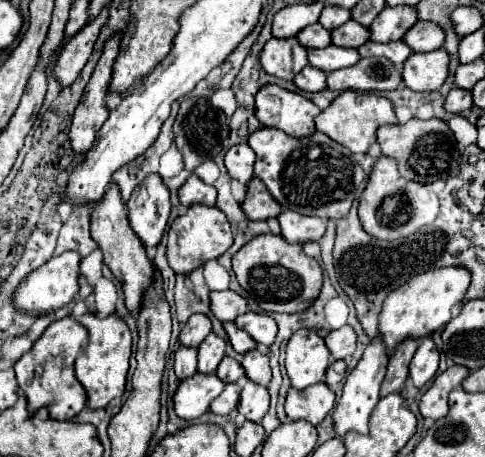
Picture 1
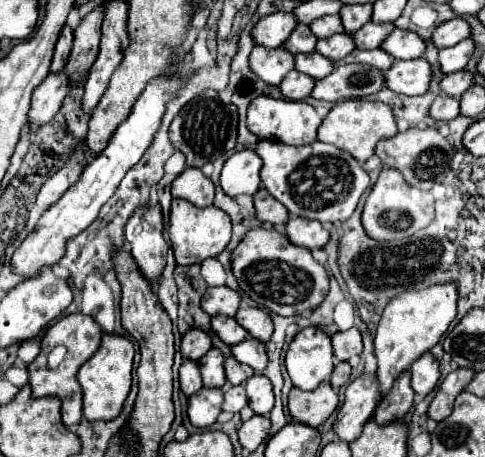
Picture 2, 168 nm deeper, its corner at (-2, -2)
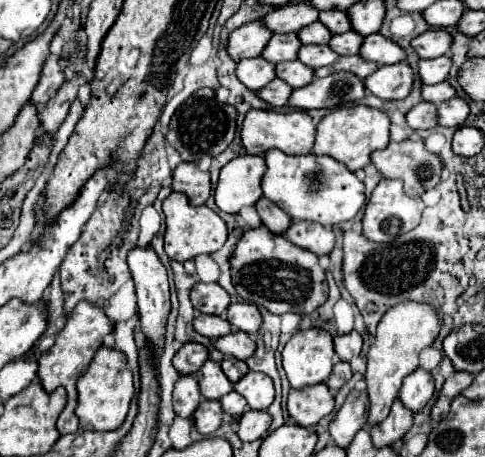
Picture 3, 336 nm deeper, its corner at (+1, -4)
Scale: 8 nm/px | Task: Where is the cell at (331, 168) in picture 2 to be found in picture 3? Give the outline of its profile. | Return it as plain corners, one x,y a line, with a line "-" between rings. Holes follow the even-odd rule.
279,150
265,154
267,172
263,176
263,196
275,202
293,220
311,220
333,226
351,220
365,204
365,184
347,172
347,166
331,156
287,156

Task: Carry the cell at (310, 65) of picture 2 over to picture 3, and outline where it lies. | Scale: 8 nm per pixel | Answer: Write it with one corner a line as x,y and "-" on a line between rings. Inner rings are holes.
299,60
279,62
279,64
275,66
275,74
277,74
277,78
281,78
283,82
287,82
291,88
307,86
307,84
313,80
313,70
307,68
305,64
301,64

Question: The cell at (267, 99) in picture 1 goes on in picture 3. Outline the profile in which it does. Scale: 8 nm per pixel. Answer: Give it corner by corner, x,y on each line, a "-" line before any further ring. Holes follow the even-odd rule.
251,110
245,116
241,128
241,142
247,154
263,156
271,148
279,148
285,154
311,154
315,142
315,124
307,116
307,112
267,112
267,110

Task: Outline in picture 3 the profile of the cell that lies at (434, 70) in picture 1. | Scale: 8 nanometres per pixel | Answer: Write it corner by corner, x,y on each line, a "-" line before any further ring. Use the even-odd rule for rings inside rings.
405,62
379,66
371,76
363,80
365,88
381,100
401,100
411,92
413,72

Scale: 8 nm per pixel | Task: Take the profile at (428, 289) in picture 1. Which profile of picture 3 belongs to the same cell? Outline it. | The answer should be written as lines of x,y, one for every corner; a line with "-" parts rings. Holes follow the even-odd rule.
405,302
389,308
389,312
381,318
375,334
375,342
367,352
367,394
369,394
369,418
367,426
375,426
389,416
391,404
399,394
403,378
419,368
419,352
433,344
439,334
439,318
433,306

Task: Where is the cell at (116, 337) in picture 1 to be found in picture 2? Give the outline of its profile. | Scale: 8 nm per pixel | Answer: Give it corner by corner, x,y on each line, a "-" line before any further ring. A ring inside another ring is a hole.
102,332
98,352
92,358
88,358
88,362
84,362
78,370
78,382
84,392
84,416
90,422
112,420
120,414
132,384
132,358
134,358
134,344
130,338
122,334

